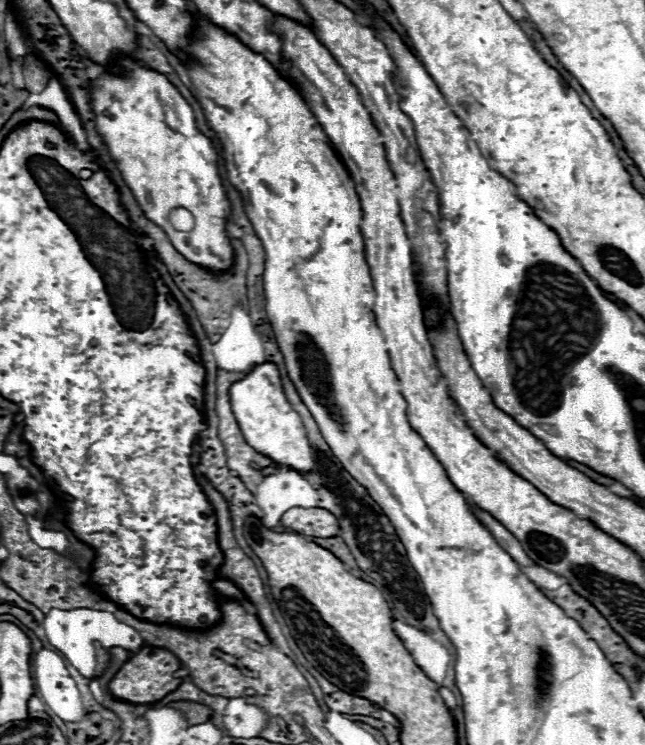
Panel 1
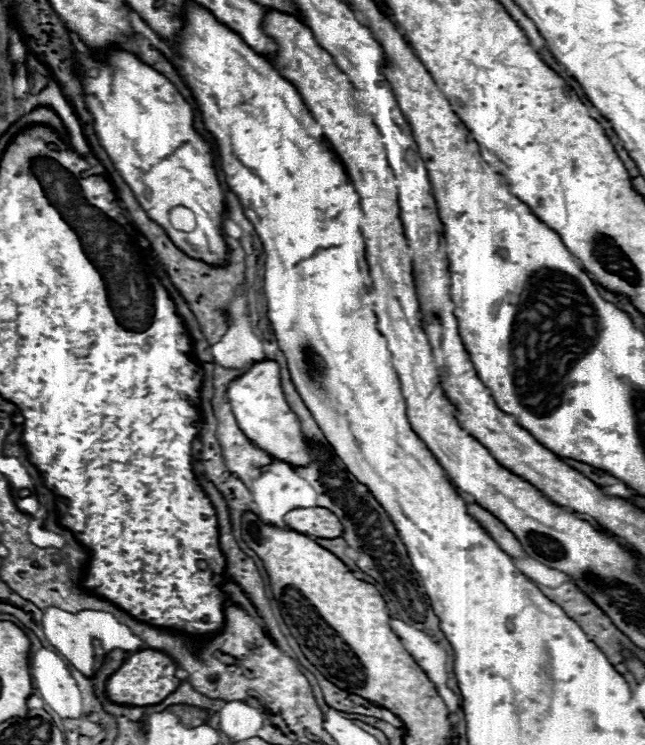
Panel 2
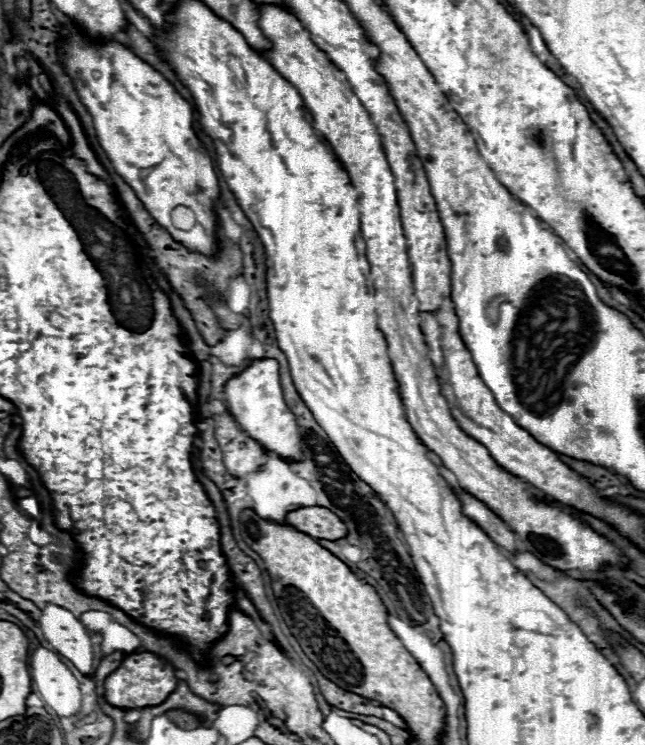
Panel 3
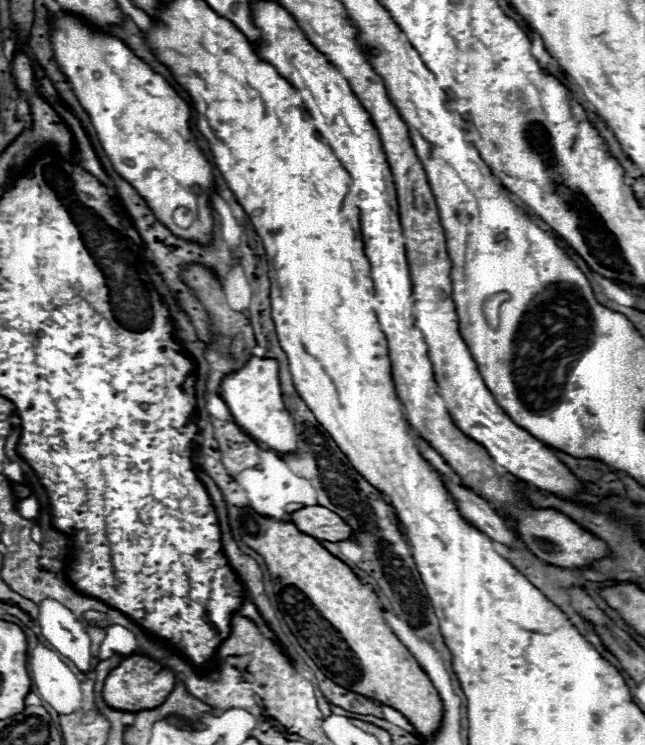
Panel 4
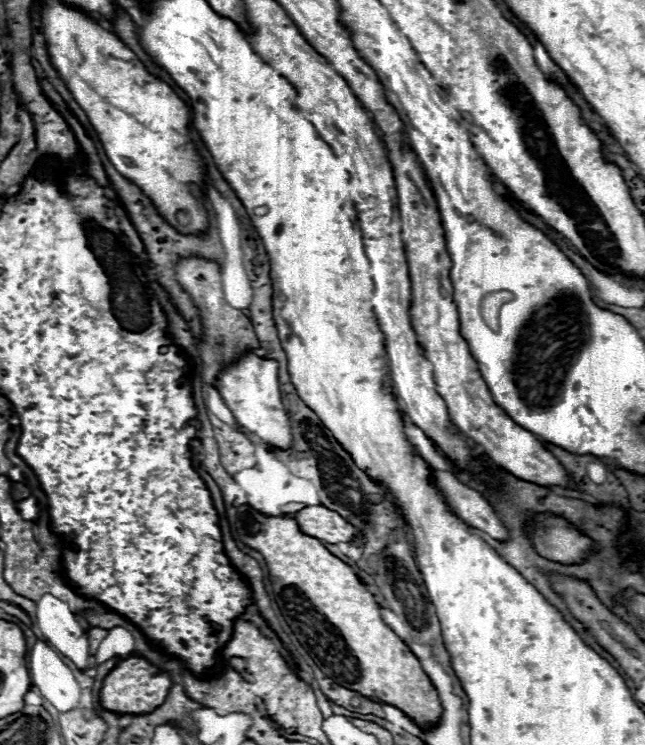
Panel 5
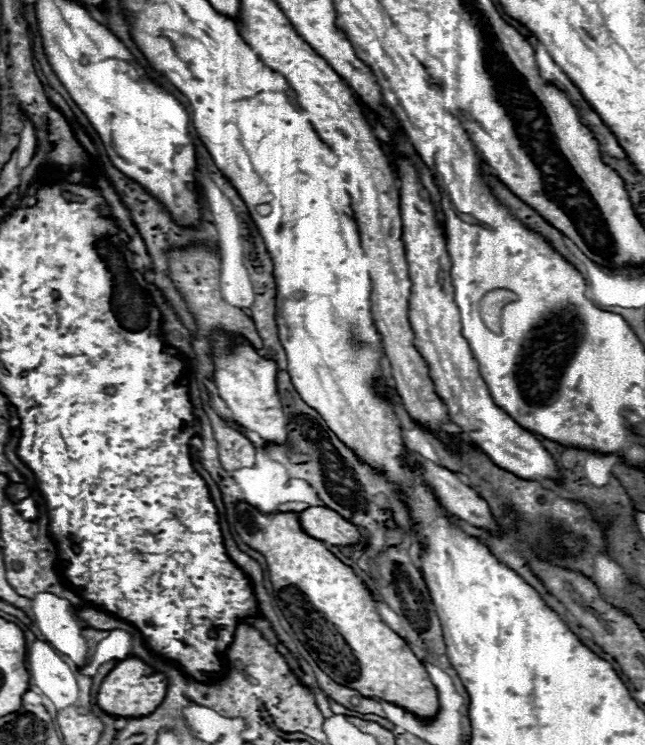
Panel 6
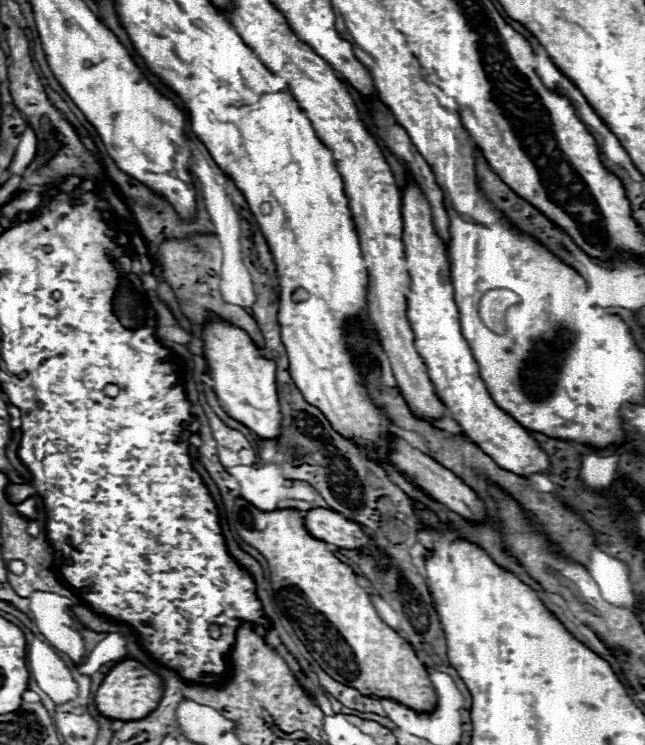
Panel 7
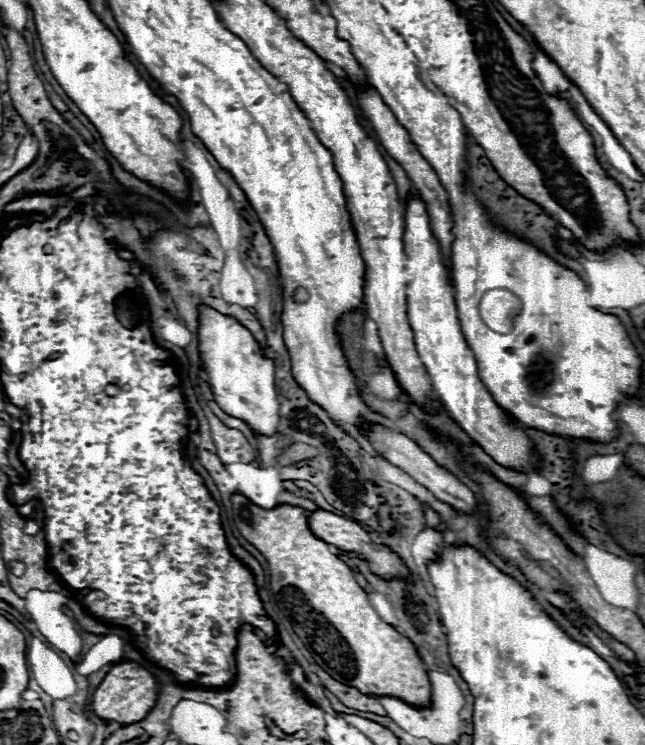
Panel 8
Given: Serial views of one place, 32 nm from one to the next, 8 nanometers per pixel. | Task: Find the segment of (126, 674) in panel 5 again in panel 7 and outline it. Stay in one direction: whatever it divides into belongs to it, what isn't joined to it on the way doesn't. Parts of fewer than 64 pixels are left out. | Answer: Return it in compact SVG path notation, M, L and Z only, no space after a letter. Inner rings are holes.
M122 660L118 662L102 680L94 704L100 714L114 718L114 720L140 720L148 716L158 702L162 700L164 694L164 682L162 676L154 674L148 666L144 666L138 660Z

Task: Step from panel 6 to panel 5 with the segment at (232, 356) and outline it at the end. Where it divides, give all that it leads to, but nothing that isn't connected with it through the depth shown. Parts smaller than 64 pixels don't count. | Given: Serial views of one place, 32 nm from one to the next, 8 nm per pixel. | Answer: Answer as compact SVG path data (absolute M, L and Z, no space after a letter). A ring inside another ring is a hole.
M252 352L244 354L218 378L218 392L226 406L232 410L236 424L254 432L262 442L272 448L288 450L294 444L288 414L282 414L282 396L278 386L278 362L264 360Z

